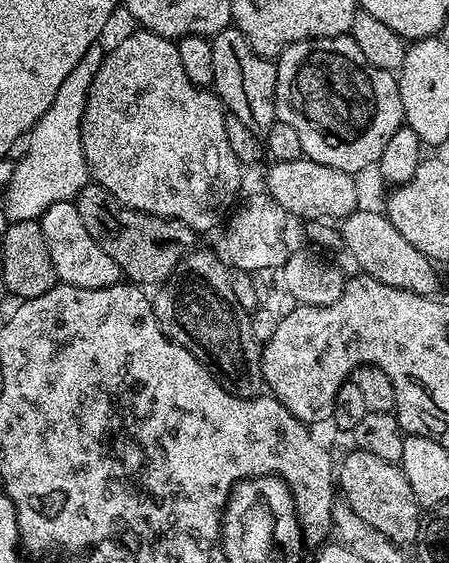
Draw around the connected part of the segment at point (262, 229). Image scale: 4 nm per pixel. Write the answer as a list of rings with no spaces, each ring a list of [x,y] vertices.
[[[260,192],[251,195],[230,215],[225,238],[228,263],[234,268],[255,274],[257,270],[279,270],[305,242],[305,224],[293,217],[270,194]]]

